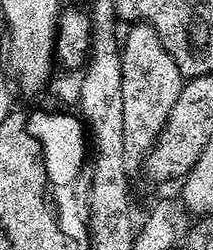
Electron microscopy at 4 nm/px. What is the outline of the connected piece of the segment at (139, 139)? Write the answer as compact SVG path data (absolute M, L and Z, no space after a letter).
M133 24L129 35L124 35L121 52L123 76L123 144L130 159L140 159L157 142L161 130L171 116L171 108L179 100L183 79L175 60L167 52L163 40L153 26Z

